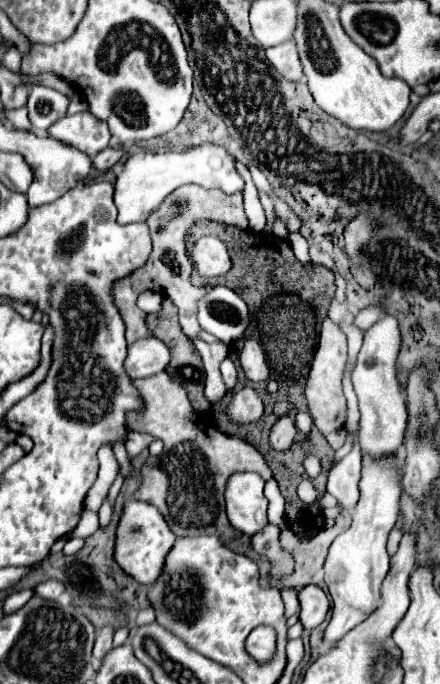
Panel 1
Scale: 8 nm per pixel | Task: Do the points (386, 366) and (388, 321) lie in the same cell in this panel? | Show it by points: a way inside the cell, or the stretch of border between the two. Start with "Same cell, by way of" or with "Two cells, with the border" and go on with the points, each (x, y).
Same cell, by way of (387, 367)

